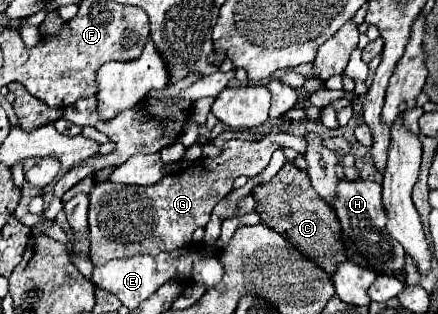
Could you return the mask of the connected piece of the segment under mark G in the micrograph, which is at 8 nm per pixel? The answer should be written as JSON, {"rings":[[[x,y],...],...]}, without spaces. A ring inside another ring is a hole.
{"rings":[[[269,134],[259,142],[229,140],[217,158],[199,158],[181,174],[165,176],[153,186],[127,186],[113,182],[95,184],[89,192],[91,262],[101,266],[113,258],[139,254],[157,256],[159,252],[171,252],[191,244],[193,232],[209,222],[215,204],[233,190],[233,180],[239,176],[251,178],[261,174],[267,168],[271,154],[279,148],[293,148],[303,154],[305,140],[293,134]]]}

